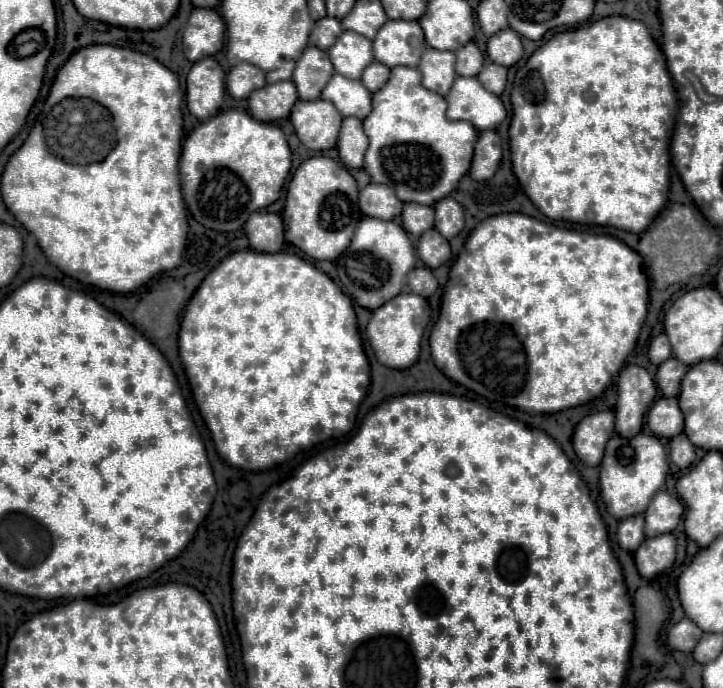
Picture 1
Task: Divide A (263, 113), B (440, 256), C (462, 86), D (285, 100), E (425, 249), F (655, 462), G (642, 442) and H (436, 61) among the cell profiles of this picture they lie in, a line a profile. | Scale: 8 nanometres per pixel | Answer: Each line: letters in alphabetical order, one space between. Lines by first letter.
A D
B E
C
F G
H

